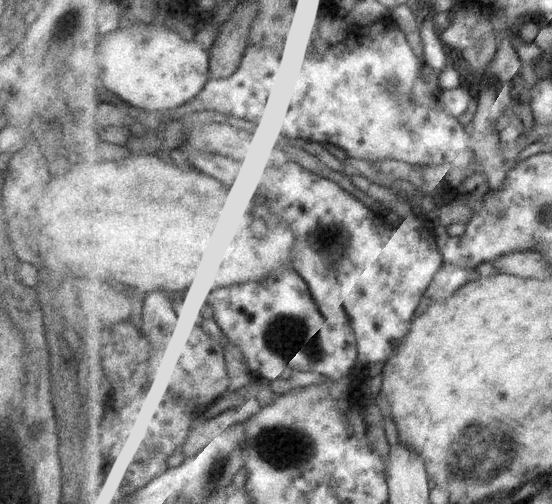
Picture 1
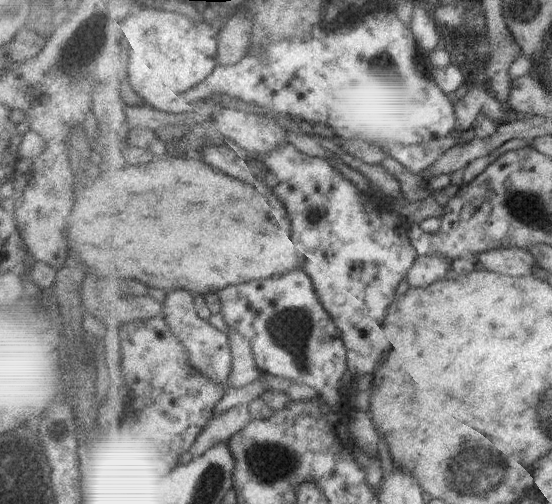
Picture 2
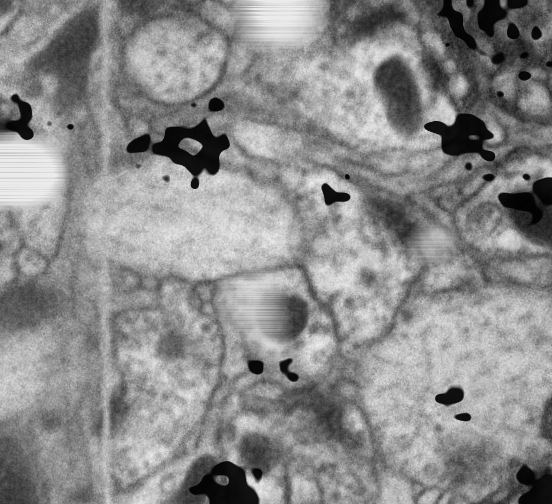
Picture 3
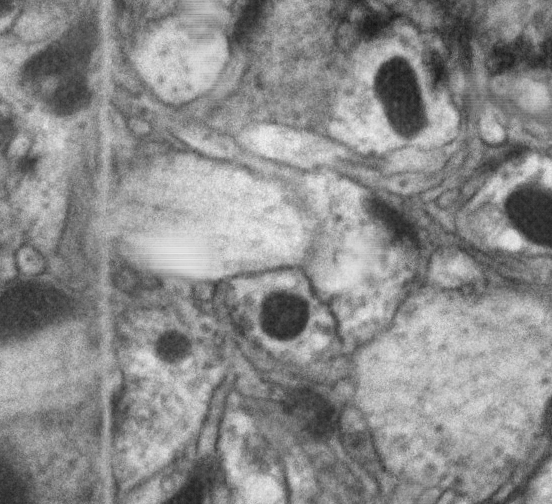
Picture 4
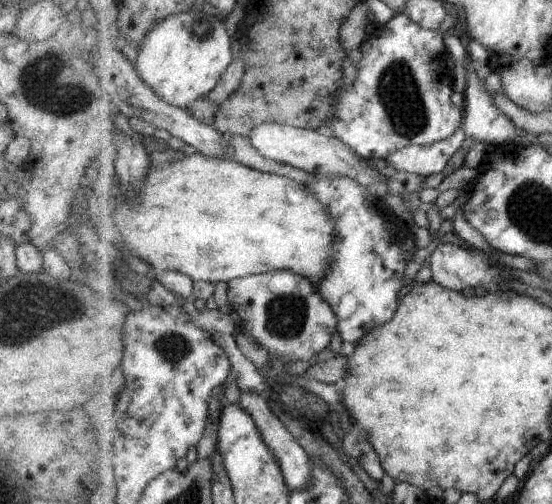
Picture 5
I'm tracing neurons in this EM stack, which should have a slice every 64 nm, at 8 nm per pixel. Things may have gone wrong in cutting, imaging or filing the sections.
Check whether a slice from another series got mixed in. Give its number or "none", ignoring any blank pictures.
none

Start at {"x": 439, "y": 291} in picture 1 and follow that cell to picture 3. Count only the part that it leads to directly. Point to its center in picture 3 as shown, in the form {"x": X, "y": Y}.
{"x": 449, "y": 271}

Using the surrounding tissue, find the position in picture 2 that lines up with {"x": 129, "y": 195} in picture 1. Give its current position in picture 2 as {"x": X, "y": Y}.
{"x": 152, "y": 198}

